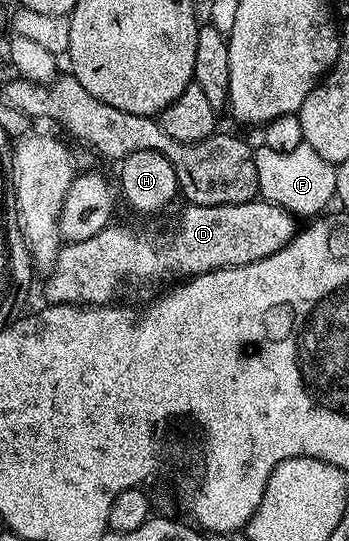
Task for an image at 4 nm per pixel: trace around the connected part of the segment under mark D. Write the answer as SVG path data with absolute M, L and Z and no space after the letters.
M251 201L249 203L237 203L236 205L186 205L183 206L182 216L178 219L174 231L132 231L128 227L117 227L111 225L105 227L100 233L96 233L96 237L88 237L88 241L76 241L75 243L66 243L59 250L58 256L54 259L54 266L49 268L46 279L46 295L51 304L55 303L73 303L76 307L100 307L111 302L110 299L118 291L121 283L126 283L129 279L162 279L165 275L174 275L179 271L182 277L193 277L195 275L203 275L209 271L216 269L228 269L229 267L239 267L240 265L252 265L252 261L260 261L264 257L272 257L272 253L276 253L280 249L284 249L284 245L288 245L294 240L296 234L295 216L289 211L285 211L282 207L277 207L265 201Z

